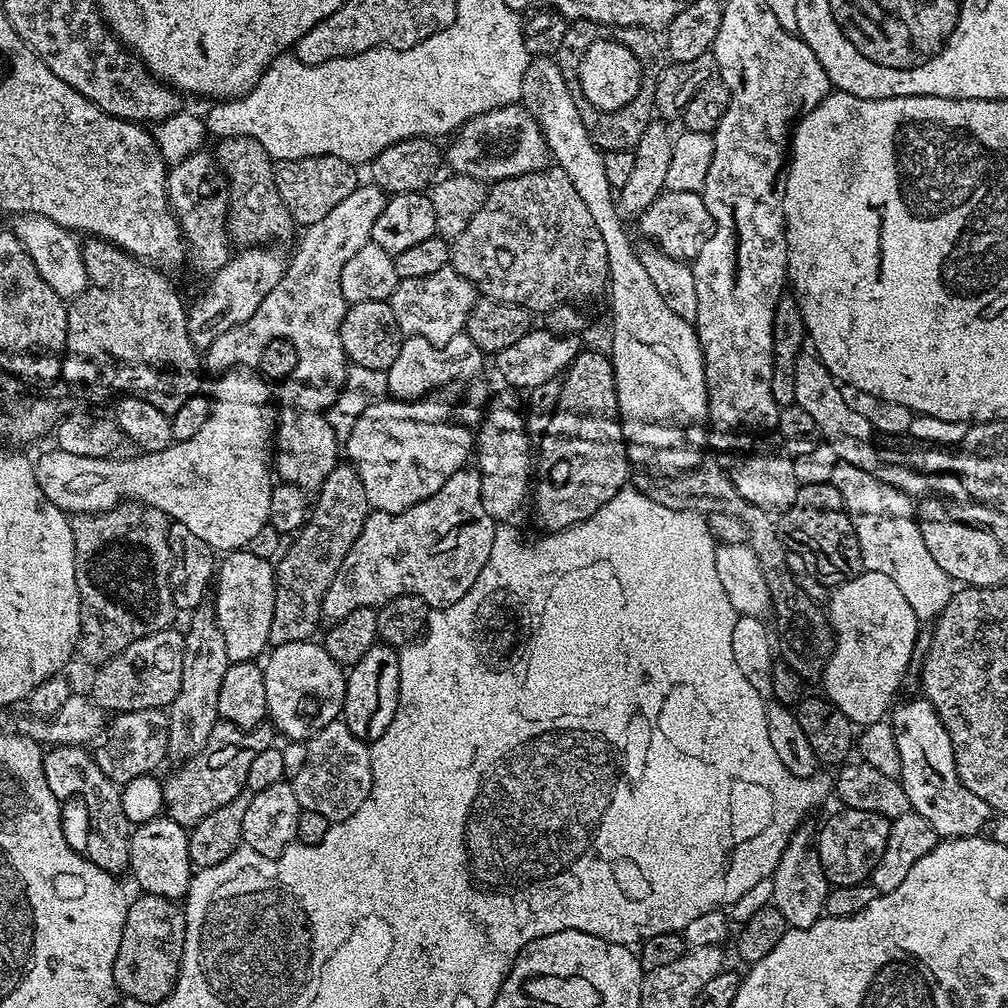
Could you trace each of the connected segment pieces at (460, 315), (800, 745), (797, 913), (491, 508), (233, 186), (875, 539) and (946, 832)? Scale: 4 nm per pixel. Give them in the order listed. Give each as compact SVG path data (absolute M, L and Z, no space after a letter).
M449 266L434 274L426 274L424 278L400 280L390 303L405 337L421 336L431 344L445 344L465 331L468 315L477 299L476 287Z
M741 615L737 617L730 641L730 646L733 647L734 662L737 663L738 670L745 676L746 682L757 690L758 696L765 701L764 709L766 710L769 739L780 764L785 766L787 772L793 776L803 780L812 780L816 770L820 768L819 760L814 754L814 750L811 749L810 742L807 741L806 734L802 731L802 726L798 723L795 711L773 699L772 670L776 658L771 631L769 627L767 630L764 623L766 622L761 617Z
M808 826L797 828L786 848L780 852L780 861L770 877L771 883L770 904L782 912L789 928L809 928L825 915L830 885L822 870L820 855L814 843L814 832Z
M493 399L483 413L476 434L476 469L482 482L479 491L486 514L497 522L508 522L527 503L532 486L530 443L526 424L517 404L512 400Z
M226 136L214 148L216 164L228 179L228 239L236 246L268 246L273 242L284 242L294 229L290 210L282 202L274 179L274 161L262 150L260 143L249 136Z
M839 462L834 466L830 483L836 487L838 494L842 494L865 569L886 574L886 578L894 581L894 586L902 590L906 602L910 602L910 610L914 610L917 620L935 621L950 602L954 582L946 570L934 562L930 550L926 550L926 542L922 542L913 497L902 494L902 490L894 490L894 486L886 486L886 482L874 478L874 474L866 470L858 470L858 466Z
M926 698L897 703L890 712L895 729L898 758L901 760L900 785L910 798L910 809L917 812L935 830L937 837L979 836L989 827L992 807L978 794L966 790L954 762L954 750L946 726L938 718L934 706Z

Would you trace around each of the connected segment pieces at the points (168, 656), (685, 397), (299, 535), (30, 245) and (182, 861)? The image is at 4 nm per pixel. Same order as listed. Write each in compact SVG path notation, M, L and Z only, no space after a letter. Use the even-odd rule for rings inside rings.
M179 627L163 628L146 638L138 638L104 664L92 676L92 703L105 713L119 714L151 708L167 709L182 686L182 650L184 633Z
M538 56L529 59L528 69L522 78L522 94L520 100L525 108L530 110L530 114L538 122L538 126L544 135L544 141L548 144L548 150L551 159L554 161L555 167L561 168L566 174L566 178L570 178L570 182L574 182L574 190L578 190L578 198L582 198L586 210L590 210L591 216L594 218L594 226L598 226L598 234L602 234L602 238L606 242L606 258L608 259L608 271L610 273L610 292L612 288L612 352L610 351L610 359L612 368L614 369L614 382L616 383L616 397L618 398L618 406L620 407L620 425L622 426L622 434L624 435L624 443L628 445L628 459L636 462L636 460L644 460L651 452L664 452L664 460L669 464L672 470L691 470L701 463L700 456L692 448L680 448L684 444L684 432L688 432L688 440L694 447L705 447L706 444L706 425L708 422L708 387L706 386L706 370L704 369L704 351L700 345L700 339L696 333L693 321L678 318L678 314L674 314L674 310L670 310L670 306L666 306L666 302L662 298L662 294L658 294L654 282L650 282L650 274L646 274L646 266L642 266L640 261L640 253L637 245L632 245L632 240L628 237L628 232L624 229L620 222L618 213L618 200L614 195L614 189L610 186L610 182L606 179L606 162L604 161L604 152L597 148L596 143L590 138L590 134L586 134L586 126L582 126L582 118L580 117L581 105L576 104L576 100L572 97L570 89L570 81L566 79L562 70L556 64L555 59L548 56Z
M338 462L315 493L308 520L295 533L293 540L296 541L289 548L287 545L275 561L274 622L270 622L269 645L302 642L315 637L316 627L322 624L322 598L326 598L334 574L338 574L346 554L350 554L350 546L358 542L358 534L362 534L362 526L366 526L369 511L366 486L362 486L358 470L351 463Z
M22 212L10 224L10 230L22 242L26 254L30 254L30 262L38 266L38 274L42 274L46 286L54 290L65 302L71 302L88 287L88 275L84 265L84 251L79 239L69 229L58 226L58 222L50 222L42 214Z
M166 814L156 815L152 821L137 824L128 837L130 876L140 883L139 891L150 896L161 896L167 900L183 901L194 875L194 865L188 849L189 829L174 822Z

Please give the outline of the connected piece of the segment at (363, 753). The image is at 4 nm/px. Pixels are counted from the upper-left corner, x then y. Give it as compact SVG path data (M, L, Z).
M343 719L330 722L312 739L307 741L306 762L302 770L291 777L290 783L305 813L313 812L327 822L339 822L350 818L366 802L372 789L372 767L370 766L369 745L354 738L344 725Z

